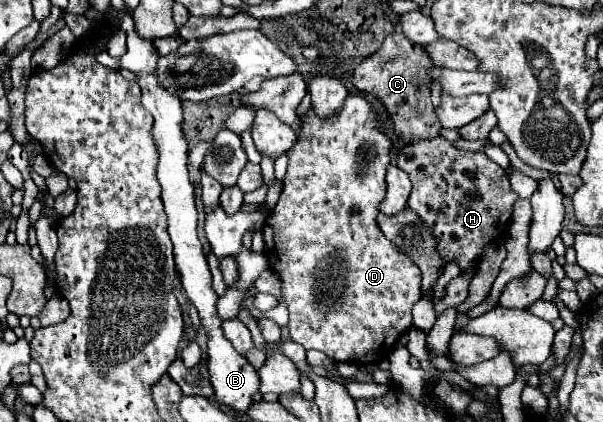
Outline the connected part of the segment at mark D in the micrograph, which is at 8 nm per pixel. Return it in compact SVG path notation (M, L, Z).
M350 93L342 105L340 111L336 111L330 117L318 117L316 111L310 107L304 115L298 115L300 121L300 135L296 145L286 153L288 155L288 171L284 177L284 189L280 195L278 205L274 207L274 211L270 211L264 227L262 227L262 235L264 235L264 255L270 261L272 271L276 271L282 279L282 293L290 311L290 337L292 341L300 343L306 351L308 349L318 349L322 353L326 353L328 357L336 359L336 361L346 361L346 363L378 363L376 359L370 357L378 357L384 351L384 357L392 351L394 343L398 341L398 337L412 325L412 305L422 297L420 293L420 281L422 281L422 273L420 269L412 263L412 259L408 259L402 251L398 251L398 247L394 247L394 243L390 243L384 233L380 231L376 217L378 217L378 205L384 201L386 197L386 167L390 165L390 149L392 149L392 141L386 135L386 131L382 129L380 121L378 121L378 111L360 95L360 93Z

